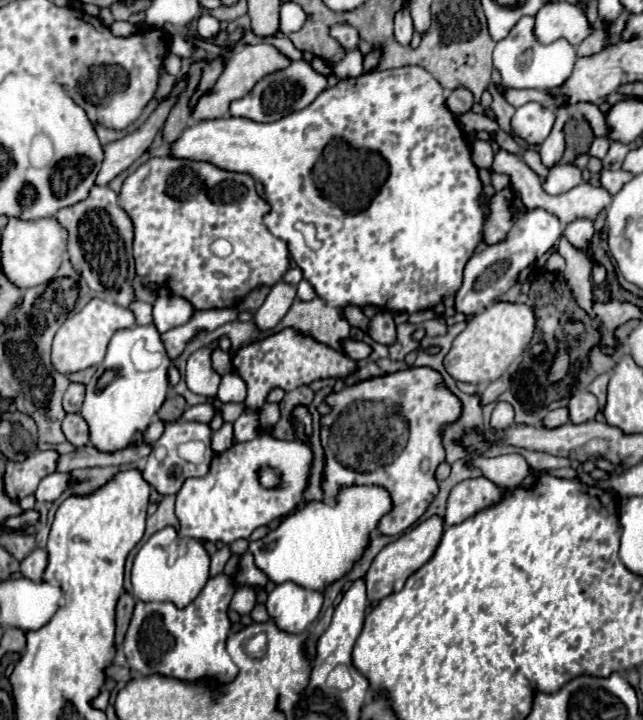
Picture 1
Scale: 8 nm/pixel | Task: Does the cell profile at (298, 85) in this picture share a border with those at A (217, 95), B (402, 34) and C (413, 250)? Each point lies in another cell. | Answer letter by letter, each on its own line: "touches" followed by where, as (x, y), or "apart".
A: touches (255, 84)
B: apart
C: touches (280, 118)

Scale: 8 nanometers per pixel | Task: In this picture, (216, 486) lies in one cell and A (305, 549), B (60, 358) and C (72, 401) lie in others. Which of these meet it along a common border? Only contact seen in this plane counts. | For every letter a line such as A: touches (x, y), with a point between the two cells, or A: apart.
A: touches (289, 515)
B: apart
C: apart

